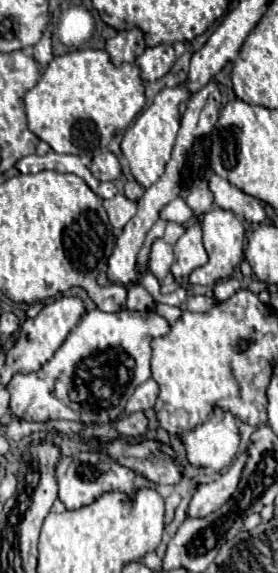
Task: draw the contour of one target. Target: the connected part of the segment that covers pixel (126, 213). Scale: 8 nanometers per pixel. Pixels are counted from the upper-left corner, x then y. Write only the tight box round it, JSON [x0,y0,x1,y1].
[104,195,136,229]

